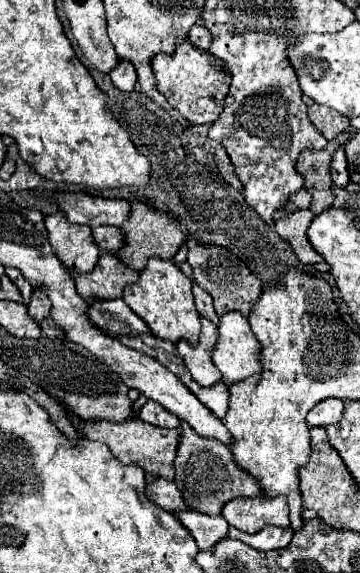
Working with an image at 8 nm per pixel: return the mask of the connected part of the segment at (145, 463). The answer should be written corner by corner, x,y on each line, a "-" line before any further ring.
138,418
122,422
122,424
112,424
112,422
92,422
88,420
84,426
84,436
88,440
98,440
104,442
112,454
118,460
124,460
124,464
136,464
140,466
146,474
154,474
166,480
172,480
175,476
174,458
178,452
178,442
180,442
180,430
168,430
168,428
156,428
150,426

